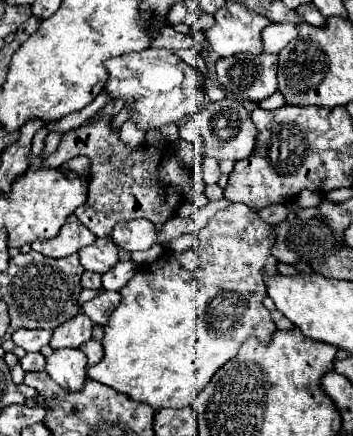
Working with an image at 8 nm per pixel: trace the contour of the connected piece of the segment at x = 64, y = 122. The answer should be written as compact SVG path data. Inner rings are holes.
M103 90L89 105L80 111L77 111L79 113L71 113L57 122L48 124L46 126L48 133L65 133L69 130L80 127L88 119L92 118L99 110L101 110L110 100L111 98L107 95L107 92Z

